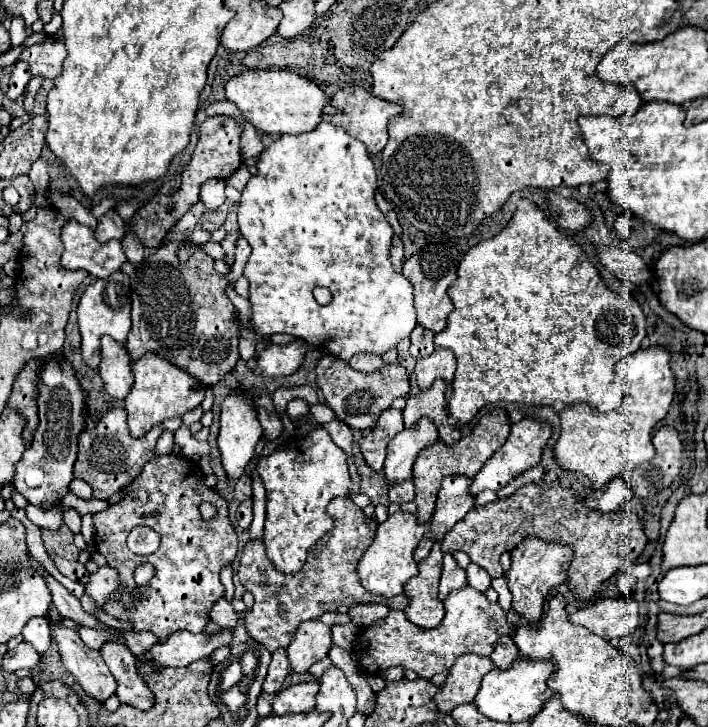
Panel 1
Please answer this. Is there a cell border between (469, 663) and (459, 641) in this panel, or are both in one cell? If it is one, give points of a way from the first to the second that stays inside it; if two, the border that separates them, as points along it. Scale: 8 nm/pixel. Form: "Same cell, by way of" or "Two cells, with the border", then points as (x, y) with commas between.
Two cells, with the border (449, 671), (454, 662), (464, 654), (474, 653), (490, 657)

